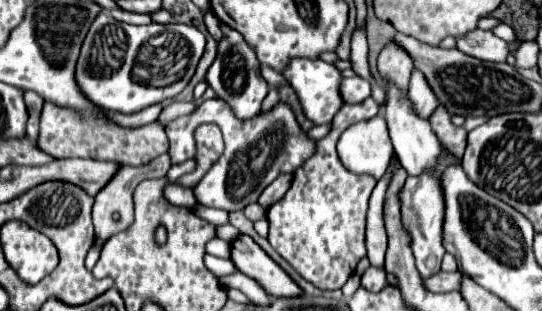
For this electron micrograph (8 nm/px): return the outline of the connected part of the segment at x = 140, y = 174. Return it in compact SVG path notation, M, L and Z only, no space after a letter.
M162 154L156 160L152 160L150 164L144 164L144 166L138 166L138 168L134 168L134 166L120 166L118 168L118 172L112 176L110 184L106 184L106 188L102 188L102 192L98 192L98 196L94 200L92 218L94 218L94 228L96 228L96 246L102 246L110 236L124 232L134 222L134 202L132 202L134 188L146 178L166 176L170 166L172 166L170 154Z

